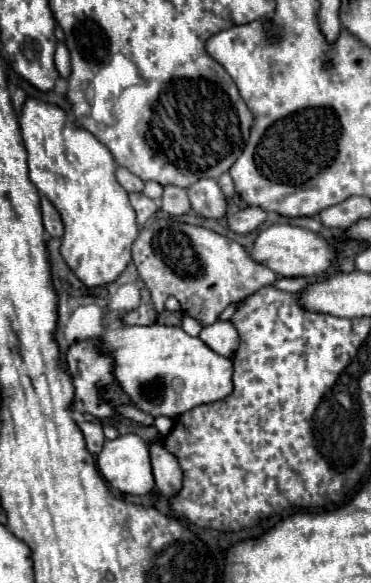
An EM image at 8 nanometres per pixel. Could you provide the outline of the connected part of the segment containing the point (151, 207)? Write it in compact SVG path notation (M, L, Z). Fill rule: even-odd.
M130 194L130 204L136 210L138 216L138 224L144 224L150 216L154 216L154 212L158 210L158 202L146 198L144 194Z

